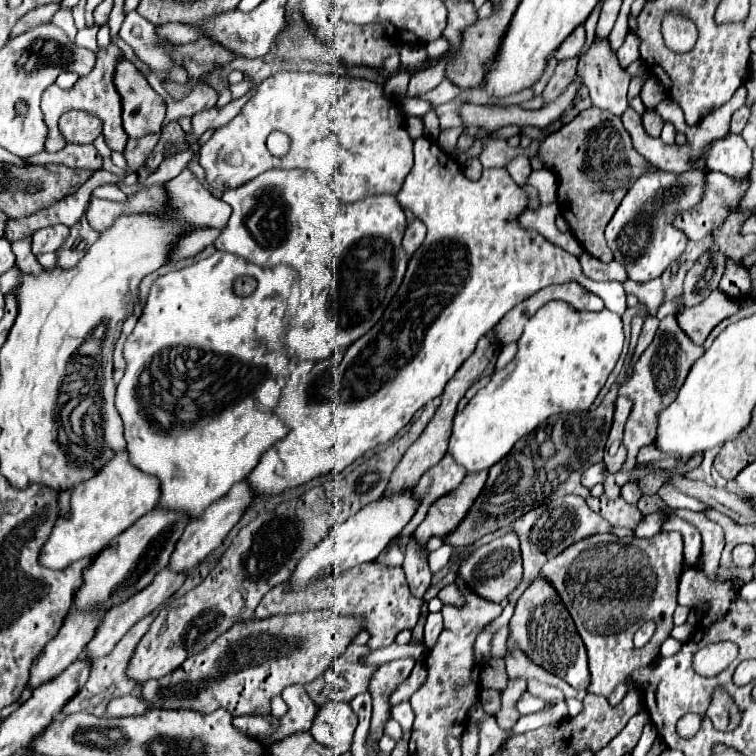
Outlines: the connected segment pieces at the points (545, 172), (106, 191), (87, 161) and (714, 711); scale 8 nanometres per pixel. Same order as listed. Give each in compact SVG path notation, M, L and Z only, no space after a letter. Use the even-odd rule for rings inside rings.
M539 169L539 171L533 171L529 175L529 185L533 185L539 193L539 199L541 203L553 203L555 201L555 191L557 191L557 179L553 173L549 173L549 169Z
M109 183L109 185L101 185L93 191L93 195L97 197L107 197L109 201L125 201L125 193L121 191L121 187L117 183Z
M65 145L61 151L57 153L37 153L33 157L29 157L29 163L55 163L55 165L67 165L67 167L77 167L77 169L89 169L89 171L97 171L103 167L101 155L97 153L97 149L93 145Z
M721 688L714 691L706 716L711 719L713 725L719 731L735 729L737 723L739 723L739 719L741 719L737 707L733 705L733 701L729 699L729 695L725 693L725 690Z

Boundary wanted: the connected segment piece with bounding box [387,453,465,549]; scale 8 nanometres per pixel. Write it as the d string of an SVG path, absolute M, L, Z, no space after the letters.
M447 453L437 465L433 465L433 467L419 479L419 483L413 487L413 497L419 499L417 513L411 517L409 525L405 525L405 529L387 545L387 549L393 547L393 545L397 545L403 535L411 535L411 533L417 529L417 525L425 519L425 515L427 515L431 503L433 503L435 499L439 499L439 497L443 497L443 495L455 491L455 489L461 485L463 477L465 477L465 469L463 469L461 465L457 465L457 463L451 459L449 453Z

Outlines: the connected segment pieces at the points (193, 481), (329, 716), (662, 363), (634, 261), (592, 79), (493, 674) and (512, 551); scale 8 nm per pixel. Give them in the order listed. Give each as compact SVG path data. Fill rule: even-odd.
M215 251L211 257L197 261L189 267L183 267L179 271L169 271L161 277L155 279L143 315L139 317L133 333L127 337L125 341L125 375L117 385L117 397L115 397L115 407L123 419L125 425L125 441L127 441L127 451L129 451L129 463L133 467L137 467L143 473L149 473L151 477L159 479L159 489L161 489L161 497L159 497L159 507L161 509L169 509L175 513L181 513L189 519L197 519L213 501L225 497L225 493L229 493L229 489L239 483L245 481L245 477L251 473L251 469L259 463L261 453L265 453L271 445L275 445L277 441L281 441L289 429L285 429L285 425L281 423L281 419L273 413L277 399L281 395L281 389L287 381L289 369L285 367L289 363L287 355L281 353L281 335L283 335L283 313L287 309L287 297L289 297L289 289L295 281L295 271L287 265L277 265L271 269L263 269L257 267L233 253L225 253L225 251ZM241 275L251 275L257 279L257 289L253 295L249 297L239 297L233 293L233 279L241 277Z
M347 701L325 703L311 725L311 735L325 747L331 747L337 755L351 749L353 731L357 727L357 715Z
M667 315L659 323L659 329L655 333L655 339L643 351L643 355L639 357L639 361L635 363L631 379L625 385L621 385L621 389L619 389L621 395L625 395L625 397L629 397L633 401L633 409L629 413L629 419L627 419L627 425L625 425L625 435L623 435L623 445L627 447L627 461L623 463L621 471L615 475L606 473L603 487L604 493L608 497L618 497L620 495L620 487L635 479L631 471L635 467L635 463L637 463L639 449L643 445L649 445L649 443L655 441L657 411L663 409L663 407L667 407L669 401L675 399L679 387L683 385L683 381L685 381L687 373L689 373L689 367L701 355L703 355L703 347L701 345L695 345L685 335L685 331L677 325L677 317L675 315Z
M705 167L689 169L685 173L649 169L635 181L605 229L607 245L611 247L615 261L625 267L629 279L655 279L679 259L689 239L681 229L673 229L673 217L685 213L685 209L693 209L701 199L701 193L705 193Z
M595 37L591 47L579 57L579 65L577 65L577 73L581 73L581 79L583 83L589 87L589 95L591 95L591 101L595 107L599 109L605 109L613 115L621 115L625 109L629 106L627 98L627 88L629 86L629 75L619 69L619 61L615 57L615 51L609 43L609 37L601 39L601 37Z
M537 577L529 585L529 589L519 597L519 601L515 605L515 613L513 613L511 623L509 623L507 653L505 653L505 657L489 659L483 665L481 683L485 683L485 685L501 685L501 671L505 669L505 659L513 651L525 653L535 665L539 665L541 669L561 677L573 689L585 691L589 687L591 673L589 673L589 663L587 663L587 649L585 649L577 629L575 629L575 623L573 623L569 611L561 603L555 589L543 577Z
M509 531L497 539L481 545L477 549L477 553L465 561L465 565L461 567L461 575L469 583L469 587L473 587L473 591L479 593L481 597L495 601L495 603L501 603L503 599L507 599L509 593L523 579L523 561L521 561L521 547L517 541L517 533Z

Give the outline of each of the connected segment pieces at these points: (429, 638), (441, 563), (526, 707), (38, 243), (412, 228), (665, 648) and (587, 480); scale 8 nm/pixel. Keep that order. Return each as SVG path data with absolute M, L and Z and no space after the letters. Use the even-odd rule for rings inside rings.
M441 612L429 614L424 627L423 643L425 643L427 647L432 648L436 645L438 636L443 629L443 618Z
M443 545L439 549L429 552L428 563L432 575L440 572L442 568L447 565L453 547L451 545Z
M525 691L521 695L521 699L517 701L517 711L527 715L527 713L535 713L535 711L541 711L545 707L545 703L539 699L539 697L533 697L529 691Z
M53 225L53 227L39 229L37 233L31 235L31 247L33 247L33 253L35 253L35 255L43 255L43 253L57 251L57 249L65 243L67 237L69 237L69 227Z
M415 219L415 221L407 227L405 237L403 237L403 249L405 249L405 253L407 253L407 255L413 255L413 253L423 245L425 235L427 235L427 227L425 227L419 219Z
M669 637L663 645L661 645L661 657L673 657L675 653L679 653L679 649L683 647L683 643L681 641L677 641L675 637Z
M605 463L591 465L591 467L583 473L583 477L581 477L581 485L585 485L585 487L591 489L593 485L601 483L601 481L603 481L603 471L605 471Z

